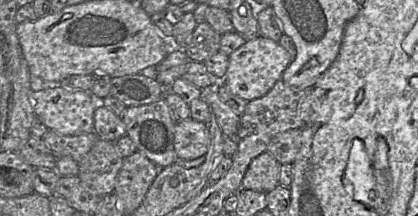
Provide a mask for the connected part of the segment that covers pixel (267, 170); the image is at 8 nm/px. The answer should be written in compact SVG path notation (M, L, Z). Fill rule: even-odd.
M269 152L261 153L251 161L241 182L241 189L271 192L279 185L281 165Z

